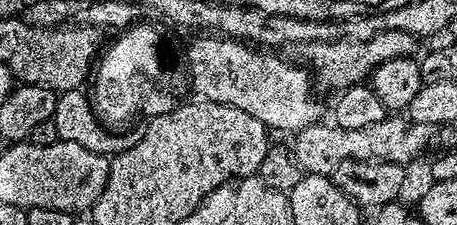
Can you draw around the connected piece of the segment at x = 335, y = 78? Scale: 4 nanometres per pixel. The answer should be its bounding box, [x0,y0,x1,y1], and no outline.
[298,30,417,92]

